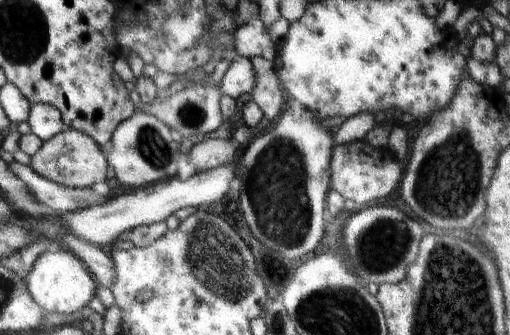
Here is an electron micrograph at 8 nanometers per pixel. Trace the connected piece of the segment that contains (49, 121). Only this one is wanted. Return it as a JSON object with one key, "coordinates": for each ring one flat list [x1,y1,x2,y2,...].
{"coordinates":[[43,103,30,104,27,122,32,129,32,133,43,142,53,138,66,128,62,123,59,111,54,106]]}

